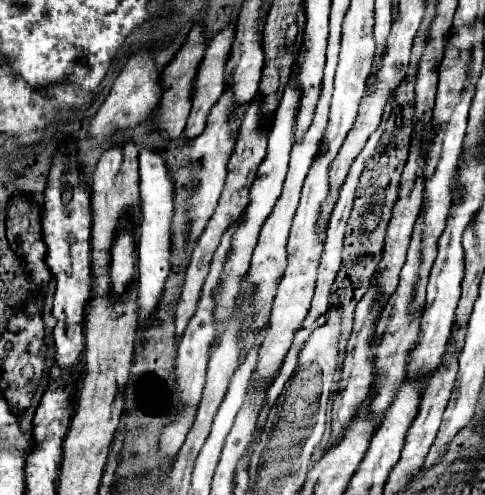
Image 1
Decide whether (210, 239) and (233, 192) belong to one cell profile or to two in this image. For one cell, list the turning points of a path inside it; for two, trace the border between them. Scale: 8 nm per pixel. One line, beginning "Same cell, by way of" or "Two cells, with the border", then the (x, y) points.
Same cell, by way of (232, 203)

